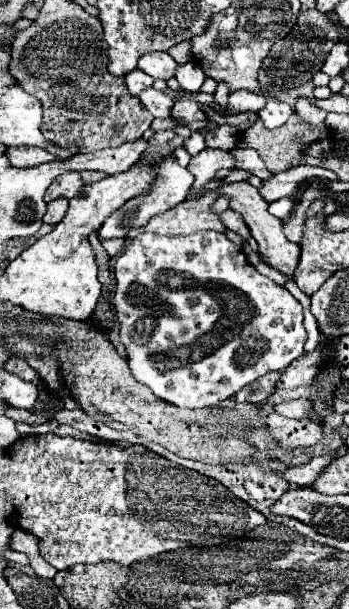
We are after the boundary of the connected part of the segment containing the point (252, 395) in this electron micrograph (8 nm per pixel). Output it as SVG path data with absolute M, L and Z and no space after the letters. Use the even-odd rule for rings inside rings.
M268 372L264 376L260 376L260 380L254 380L252 384L244 386L244 390L240 390L234 400L238 402L264 402L272 392L274 392L274 384L280 378L280 372Z

